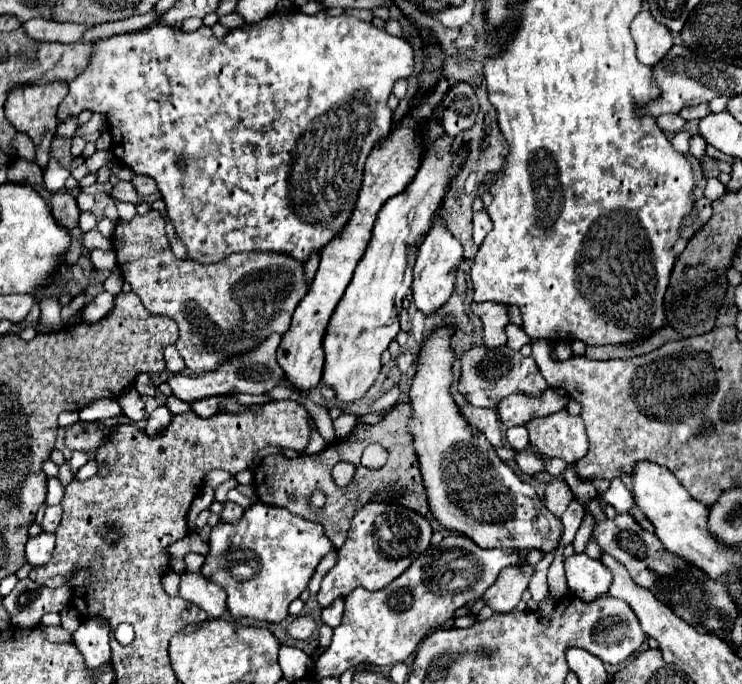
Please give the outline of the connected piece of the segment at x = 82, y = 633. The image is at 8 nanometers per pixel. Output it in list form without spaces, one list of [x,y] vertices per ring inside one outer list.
[[[100,616],[84,618],[80,628],[74,632],[74,644],[82,652],[88,668],[98,668],[110,662],[110,626]]]

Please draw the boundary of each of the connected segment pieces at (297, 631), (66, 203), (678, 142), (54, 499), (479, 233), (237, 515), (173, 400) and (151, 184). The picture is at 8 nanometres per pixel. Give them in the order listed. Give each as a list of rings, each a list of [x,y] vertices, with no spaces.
[[[298,616],[288,624],[288,634],[294,640],[308,640],[314,630],[316,630],[316,624],[310,616]]]
[[[56,192],[52,196],[52,202],[50,202],[50,208],[52,208],[52,214],[56,218],[58,224],[66,226],[66,228],[76,228],[78,226],[78,216],[80,216],[80,208],[76,204],[76,198],[68,192]]]
[[[676,132],[674,138],[672,138],[672,146],[676,148],[676,152],[680,154],[688,154],[688,140],[690,140],[690,134],[688,132]]]
[[[48,478],[48,496],[46,496],[46,504],[60,504],[64,498],[64,486],[60,484],[58,478]]]
[[[486,210],[474,212],[474,242],[480,246],[482,240],[486,238],[486,234],[492,230],[492,220],[488,218]]]
[[[226,502],[224,504],[224,512],[222,512],[222,520],[224,522],[236,522],[236,520],[240,520],[242,518],[242,514],[244,514],[244,508],[240,506],[240,504],[236,504],[236,502]]]
[[[176,396],[167,397],[166,407],[173,415],[183,414],[192,410],[188,402],[182,401]]]
[[[134,176],[134,186],[136,186],[136,192],[140,192],[142,198],[156,192],[156,182],[150,176]]]

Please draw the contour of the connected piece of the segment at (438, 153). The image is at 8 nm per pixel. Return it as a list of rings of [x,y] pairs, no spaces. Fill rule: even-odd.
[[[448,136],[438,140],[436,146],[426,152],[416,176],[406,186],[406,190],[392,196],[386,202],[386,206],[378,212],[378,218],[376,218],[366,254],[358,262],[358,266],[354,270],[354,278],[350,280],[342,300],[338,302],[338,306],[336,306],[332,318],[330,318],[330,324],[328,324],[328,330],[326,330],[326,336],[324,336],[324,346],[322,346],[324,348],[322,382],[334,390],[336,400],[338,400],[340,406],[358,402],[372,388],[372,384],[374,384],[374,380],[378,378],[378,372],[380,372],[380,356],[388,348],[388,344],[396,338],[396,334],[400,330],[398,312],[400,312],[402,300],[408,294],[410,284],[412,284],[412,266],[416,262],[418,244],[424,240],[424,236],[430,228],[432,214],[440,208],[440,204],[446,196],[448,182],[454,178],[456,170],[460,168],[460,164],[464,162],[464,156],[466,156],[464,150],[452,150],[452,142],[454,140],[448,138]]]

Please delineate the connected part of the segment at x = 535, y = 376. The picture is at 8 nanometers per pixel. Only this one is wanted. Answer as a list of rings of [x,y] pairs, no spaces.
[[[472,346],[468,352],[462,356],[462,374],[458,380],[458,390],[464,394],[468,400],[472,400],[474,406],[484,406],[484,408],[496,408],[496,404],[512,394],[512,392],[526,392],[526,394],[540,394],[544,392],[546,380],[542,378],[536,362],[528,356],[522,358],[520,352],[506,350],[506,346],[490,350],[486,346]]]

